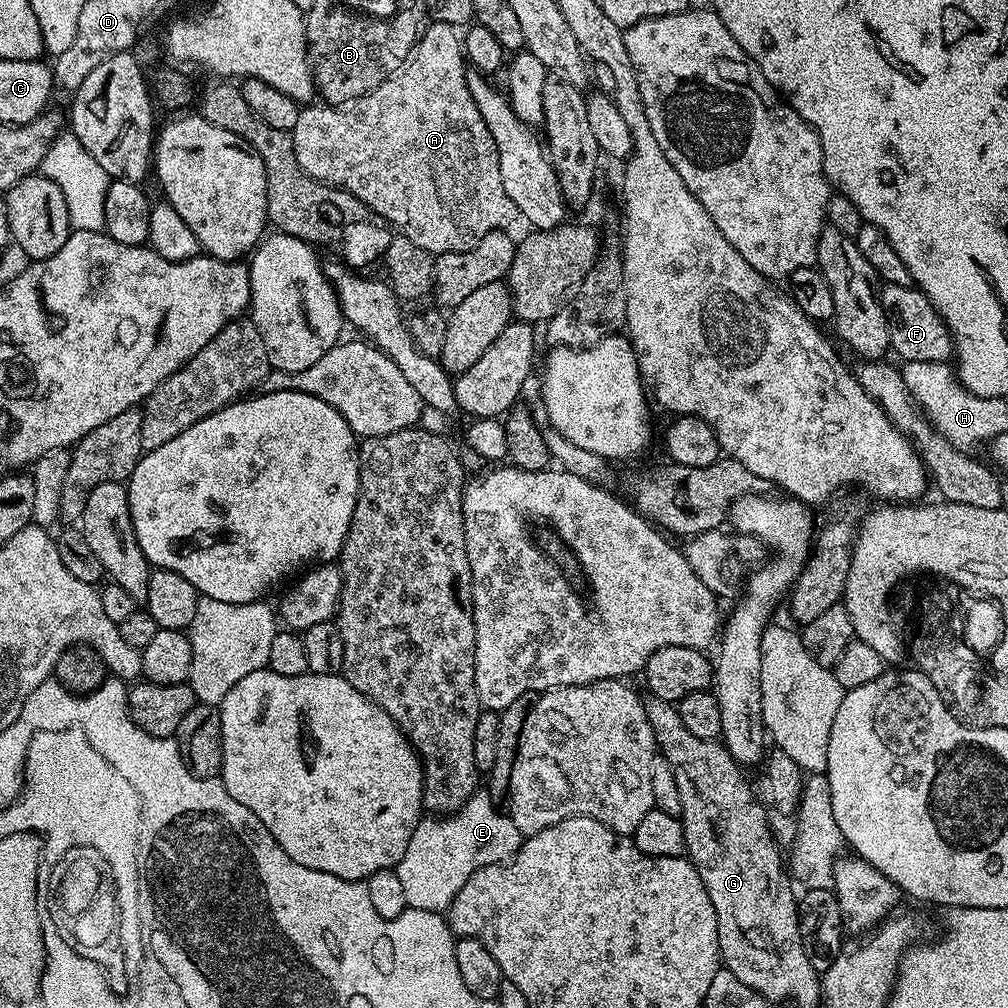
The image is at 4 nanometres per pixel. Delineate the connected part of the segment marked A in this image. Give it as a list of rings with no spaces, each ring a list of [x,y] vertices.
[[[429,23],[420,35],[420,40],[412,47],[412,53],[406,58],[404,65],[374,90],[359,96],[356,100],[348,101],[347,104],[325,106],[323,103],[320,103],[321,105],[313,103],[311,106],[301,107],[298,122],[290,133],[298,166],[313,180],[319,180],[329,188],[339,188],[342,192],[354,194],[358,202],[374,210],[374,214],[378,214],[389,226],[403,232],[406,238],[410,238],[410,242],[414,242],[414,246],[426,250],[429,254],[470,250],[482,238],[486,238],[486,234],[507,229],[509,227],[507,224],[512,219],[517,219],[518,213],[514,202],[510,202],[506,189],[502,187],[502,174],[498,170],[498,150],[494,146],[490,130],[486,130],[486,122],[482,122],[482,114],[478,114],[478,106],[474,106],[474,98],[470,98],[468,74],[461,33],[450,24]]]

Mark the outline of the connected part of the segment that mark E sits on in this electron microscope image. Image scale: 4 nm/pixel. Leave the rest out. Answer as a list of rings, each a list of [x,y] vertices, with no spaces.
[[[477,790],[459,810],[439,818],[421,819],[420,825],[410,834],[410,842],[406,842],[406,854],[396,863],[394,871],[398,874],[398,882],[402,882],[402,890],[406,893],[409,908],[430,910],[431,912],[447,913],[452,905],[452,899],[466,886],[470,874],[488,864],[498,864],[508,860],[520,849],[522,837],[518,826],[514,826],[512,817],[500,812],[497,801],[488,795],[487,791]]]

